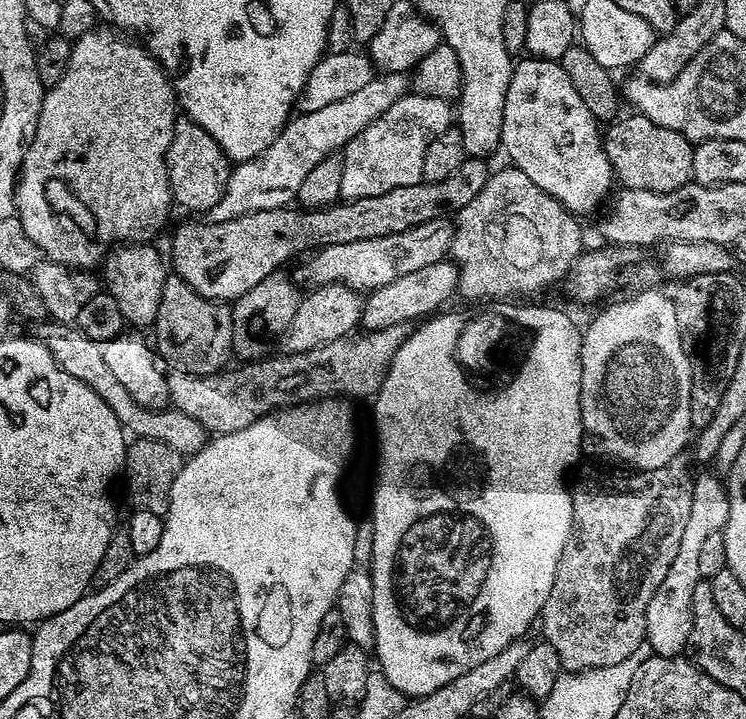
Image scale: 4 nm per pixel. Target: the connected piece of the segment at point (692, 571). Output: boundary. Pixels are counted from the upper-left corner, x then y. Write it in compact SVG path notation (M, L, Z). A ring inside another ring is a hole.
M715 471L697 475L692 481L692 501L690 518L686 521L686 530L682 533L682 542L678 546L678 555L670 562L662 586L654 590L650 606L646 606L646 642L657 656L679 656L687 649L692 629L692 603L694 586L702 577L698 574L698 557L702 541L712 532L723 532L724 523L730 514L728 490L723 479L715 476Z

